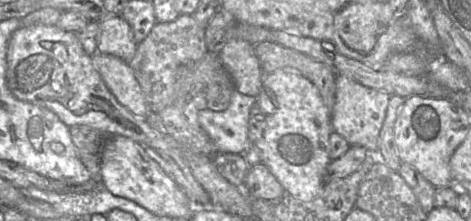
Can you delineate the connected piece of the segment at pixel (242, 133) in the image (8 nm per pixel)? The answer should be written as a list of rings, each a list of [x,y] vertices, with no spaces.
[[[236,90],[231,95],[230,104],[223,111],[211,109],[201,110],[198,114],[198,121],[201,128],[206,132],[214,143],[217,153],[242,153],[248,146],[248,122],[250,110],[256,98],[242,94]]]

